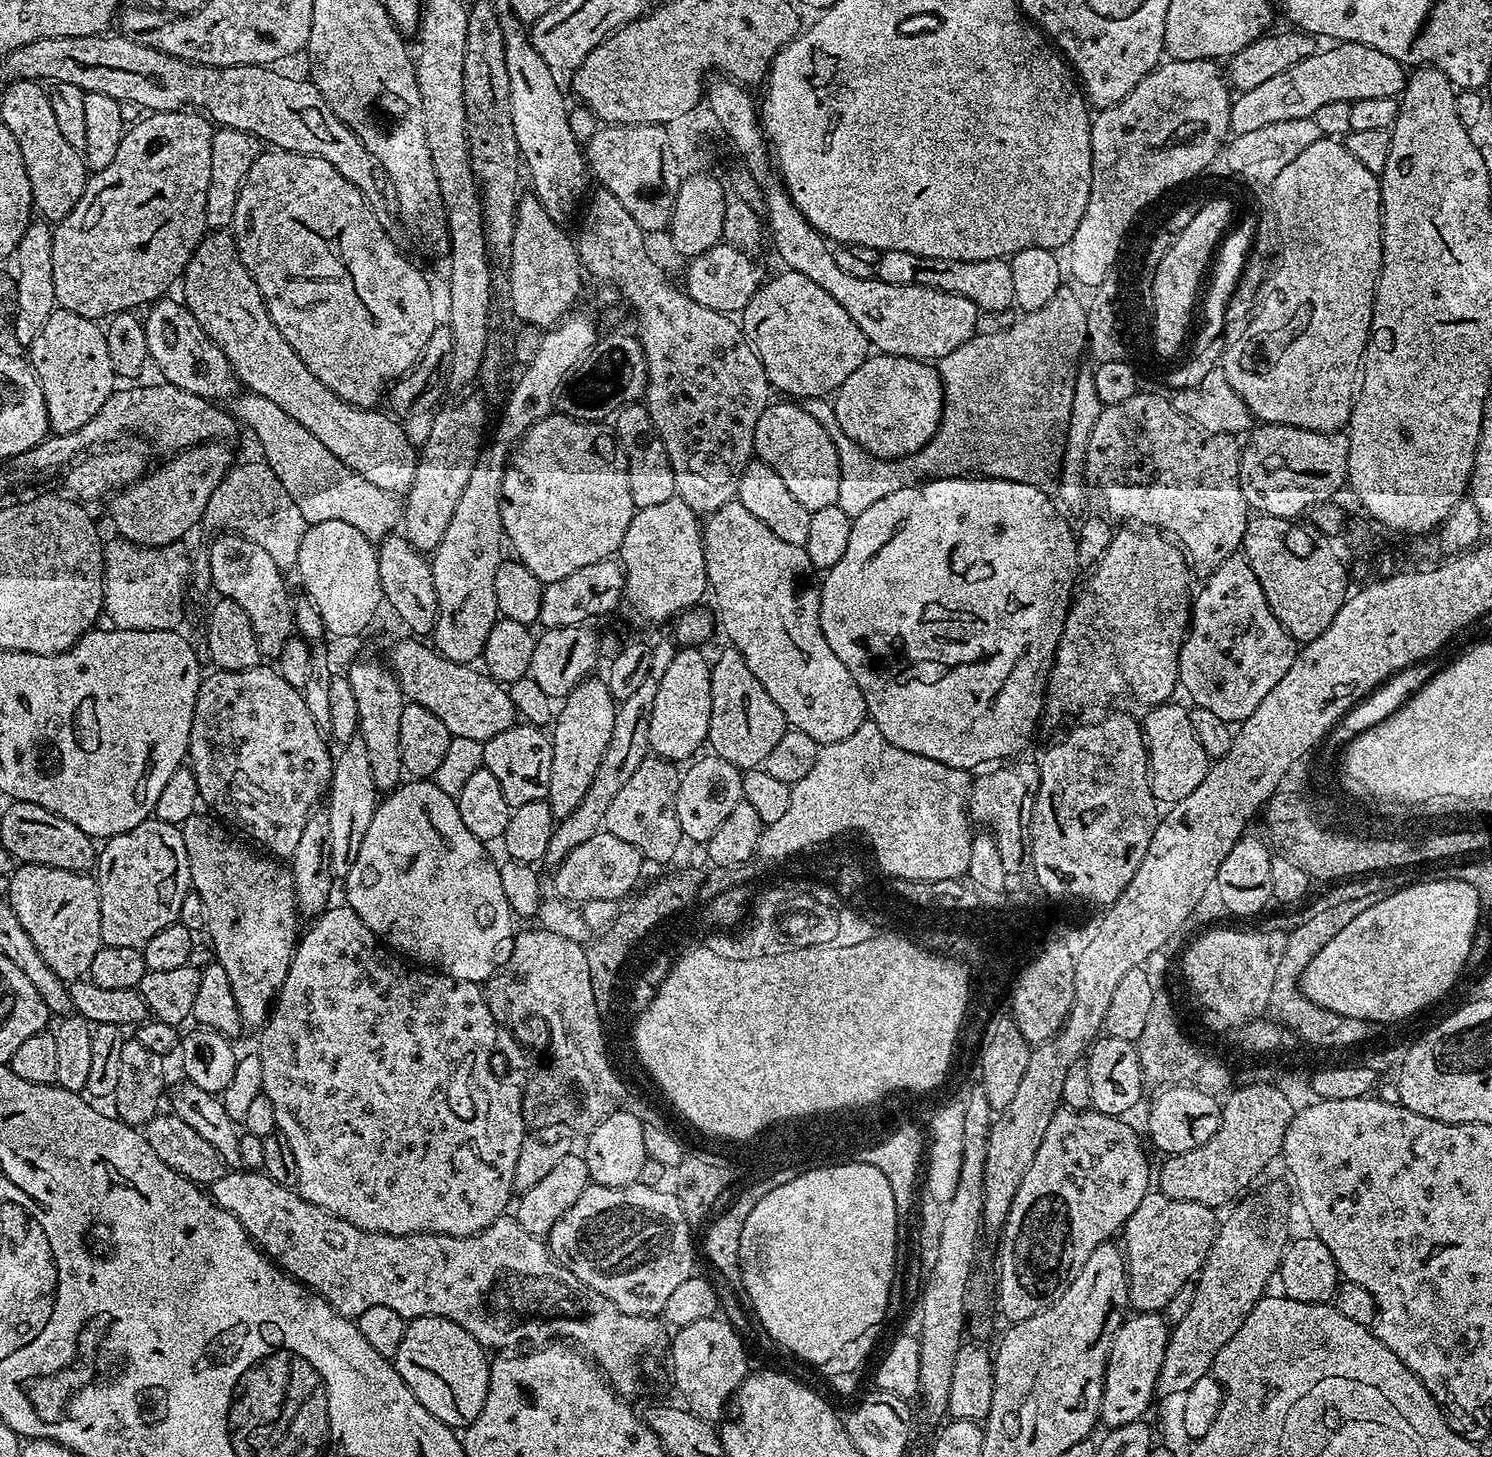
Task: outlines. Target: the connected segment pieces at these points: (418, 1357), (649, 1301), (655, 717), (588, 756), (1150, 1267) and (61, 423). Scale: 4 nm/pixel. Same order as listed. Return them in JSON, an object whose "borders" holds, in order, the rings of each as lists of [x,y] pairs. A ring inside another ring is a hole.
{"borders":[[[[419,1316],[416,1320],[407,1321],[408,1329],[402,1338],[402,1346],[398,1346],[398,1354],[394,1363],[398,1374],[410,1386],[414,1398],[434,1414],[444,1424],[450,1425],[454,1430],[463,1429],[472,1424],[478,1414],[482,1414],[482,1406],[486,1402],[488,1393],[488,1369],[490,1367],[489,1357],[486,1349],[483,1348],[474,1337],[458,1322],[450,1322],[446,1318],[437,1316]]],[[[639,1182],[630,1184],[626,1188],[607,1188],[601,1184],[589,1183],[588,1188],[582,1192],[582,1198],[578,1198],[578,1202],[574,1202],[574,1206],[570,1206],[570,1210],[566,1210],[566,1214],[562,1214],[560,1221],[548,1232],[546,1243],[548,1249],[552,1252],[552,1257],[562,1266],[570,1269],[574,1278],[586,1282],[586,1286],[590,1286],[590,1290],[598,1290],[598,1294],[602,1294],[610,1302],[614,1302],[618,1306],[618,1310],[635,1316],[659,1317],[666,1306],[666,1298],[670,1298],[670,1293],[680,1283],[686,1282],[686,1278],[693,1276],[695,1268],[692,1267],[696,1264],[696,1256],[698,1260],[697,1249],[696,1252],[692,1249],[692,1234],[694,1232],[688,1225],[686,1214],[681,1210],[677,1197],[671,1191],[668,1191],[669,1193],[664,1191]]],[[[696,646],[681,647],[658,685],[654,710],[650,714],[648,746],[661,760],[688,762],[701,751],[700,747],[705,747],[710,726],[712,666],[709,657],[704,657],[700,652],[703,651]]],[[[603,679],[581,680],[573,692],[563,697],[558,715],[550,728],[552,742],[552,765],[550,766],[550,790],[547,802],[552,807],[557,821],[562,821],[575,812],[578,802],[594,782],[594,774],[598,770],[598,762],[602,762],[602,754],[606,754],[606,746],[610,746],[610,734],[614,734],[614,718],[617,701],[612,699],[607,683]]],[[[1150,1190],[1124,1223],[1122,1251],[1128,1270],[1128,1299],[1137,1313],[1163,1313],[1183,1284],[1199,1273],[1218,1233],[1217,1213],[1202,1202],[1182,1202]]],[[[57,307],[38,330],[30,352],[30,363],[36,371],[46,402],[48,426],[55,435],[70,434],[86,426],[86,422],[102,410],[106,398],[117,391],[118,377],[110,366],[110,350],[106,350],[104,328],[95,320]]]]}

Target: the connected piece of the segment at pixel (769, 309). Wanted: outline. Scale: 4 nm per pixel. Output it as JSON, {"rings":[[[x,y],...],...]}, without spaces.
{"rings":[[[780,270],[773,280],[772,277],[765,279],[744,307],[742,327],[744,335],[750,338],[752,347],[760,356],[769,385],[775,391],[777,388],[780,392],[789,392],[792,398],[835,393],[866,358],[866,341],[854,318],[850,318],[850,314],[846,314],[846,310],[842,310],[842,306],[838,306],[838,302],[834,302],[826,290],[822,290],[822,286],[810,282],[806,274]]]}

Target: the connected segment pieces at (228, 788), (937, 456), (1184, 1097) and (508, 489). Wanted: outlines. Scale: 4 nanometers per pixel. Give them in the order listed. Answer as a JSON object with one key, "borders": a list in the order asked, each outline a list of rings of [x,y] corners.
{"borders":[[[[264,667],[237,672],[216,670],[211,673],[213,676],[205,675],[201,679],[187,759],[198,782],[200,800],[208,803],[221,821],[237,824],[250,839],[265,848],[261,848],[265,853],[288,858],[298,846],[298,838],[302,838],[308,817],[319,805],[316,803],[319,800],[321,803],[332,783],[334,756],[328,753],[329,741],[318,730],[301,689],[292,688],[275,667]]],[[[1062,286],[1041,309],[1025,312],[1020,318],[1009,328],[1000,328],[997,332],[981,331],[971,336],[962,342],[962,346],[958,346],[958,350],[946,354],[946,358],[938,362],[940,380],[944,383],[944,417],[930,442],[926,442],[926,446],[917,452],[898,456],[895,460],[882,460],[868,455],[836,423],[827,425],[840,463],[837,504],[848,517],[856,519],[879,499],[897,490],[915,488],[925,480],[960,478],[971,473],[968,472],[971,468],[977,468],[980,471],[977,473],[987,474],[993,480],[1013,480],[1037,486],[1057,479],[1078,372],[1077,366],[1072,365],[1072,359],[1076,352],[1084,348],[1088,336],[1088,313],[1082,300],[1080,304],[1079,298],[1068,286]]],[[[1173,1084],[1159,1089],[1148,1108],[1148,1132],[1153,1144],[1168,1156],[1189,1152],[1214,1138],[1220,1129],[1221,1101],[1211,1092],[1190,1084]]],[[[553,414],[539,420],[533,424],[523,436],[520,437],[516,446],[510,453],[510,459],[507,461],[503,471],[502,490],[500,494],[500,526],[503,535],[512,543],[515,559],[524,564],[540,580],[541,584],[546,585],[550,582],[558,582],[558,578],[566,578],[566,574],[574,574],[574,570],[582,570],[582,566],[590,566],[590,562],[602,562],[615,557],[620,551],[622,542],[626,538],[626,530],[632,521],[633,507],[630,498],[630,482],[628,473],[622,467],[618,459],[618,444],[611,431],[603,432],[601,425],[596,422],[585,422],[576,420],[572,416],[563,414]]]]}

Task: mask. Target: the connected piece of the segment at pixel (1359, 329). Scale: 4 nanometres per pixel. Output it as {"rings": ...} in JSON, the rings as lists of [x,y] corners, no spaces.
{"rings":[[[1322,138],[1318,142],[1314,142],[1314,146],[1302,150],[1302,154],[1298,154],[1298,158],[1294,158],[1294,162],[1290,162],[1290,166],[1282,169],[1282,174],[1278,174],[1278,178],[1274,178],[1270,192],[1272,192],[1270,208],[1276,214],[1276,221],[1280,223],[1282,249],[1278,256],[1278,267],[1270,280],[1271,287],[1276,287],[1276,293],[1273,294],[1269,304],[1261,303],[1259,305],[1258,311],[1252,317],[1248,332],[1242,334],[1238,350],[1232,346],[1223,349],[1225,352],[1222,370],[1226,374],[1230,386],[1234,386],[1234,390],[1238,390],[1238,394],[1247,402],[1248,408],[1251,409],[1257,421],[1265,424],[1289,424],[1315,432],[1334,432],[1343,429],[1352,414],[1354,393],[1358,388],[1358,377],[1364,362],[1364,351],[1372,331],[1372,303],[1376,300],[1376,283],[1380,277],[1384,250],[1380,237],[1382,231],[1380,181],[1377,173],[1366,170],[1366,166],[1362,166],[1362,162],[1358,162],[1358,158],[1354,158],[1354,154],[1350,154],[1350,150],[1346,150],[1339,139]]]}

